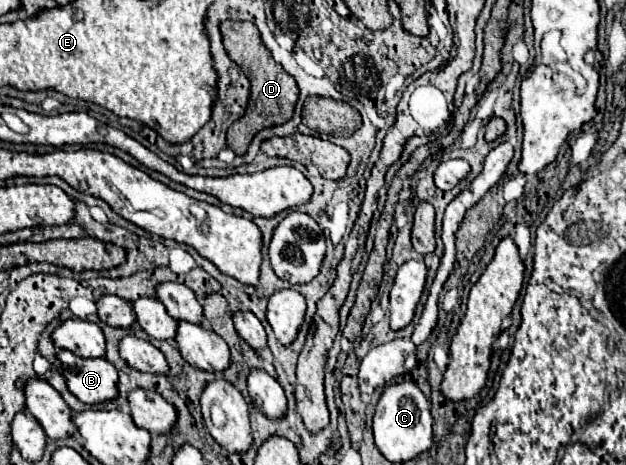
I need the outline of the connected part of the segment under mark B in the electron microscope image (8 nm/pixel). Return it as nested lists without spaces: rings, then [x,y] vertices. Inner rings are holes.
[[[60,349],[56,353],[56,361],[56,369],[66,379],[68,391],[82,403],[92,405],[114,399],[118,373],[104,357],[88,359]]]

